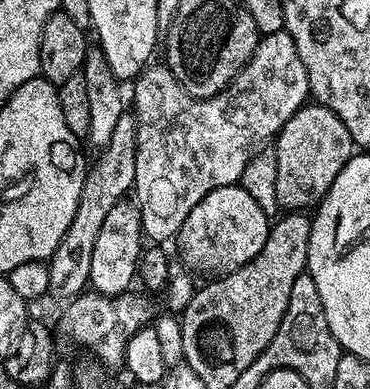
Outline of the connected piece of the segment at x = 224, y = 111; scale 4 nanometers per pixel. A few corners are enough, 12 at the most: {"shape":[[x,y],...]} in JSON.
{"shape":[[284,28],[211,98],[132,82],[133,193],[166,244],[310,98]]}

